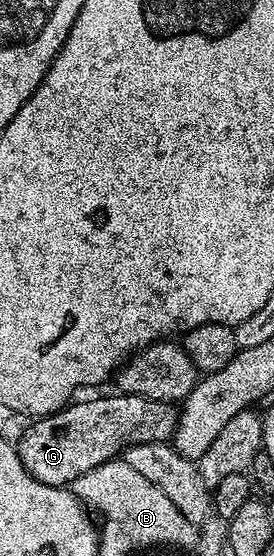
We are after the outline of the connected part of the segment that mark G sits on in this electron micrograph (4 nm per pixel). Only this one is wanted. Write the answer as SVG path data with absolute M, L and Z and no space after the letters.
M114 394L84 403L75 401L52 415L36 418L17 444L23 468L45 485L67 487L91 469L122 456L129 447L174 440L179 424L176 404L140 395Z

